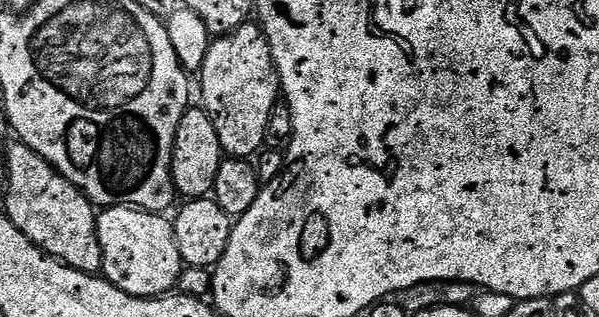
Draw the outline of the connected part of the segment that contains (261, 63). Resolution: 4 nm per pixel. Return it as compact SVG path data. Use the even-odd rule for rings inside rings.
M248 21L229 34L218 36L212 42L209 53L205 53L203 70L198 72L197 79L203 82L201 106L213 121L213 129L217 129L217 137L221 141L224 152L237 159L247 159L251 157L251 154L254 156L267 142L269 113L273 113L275 104L281 99L279 74L275 68L275 62L271 56L271 46L265 37L263 28Z

